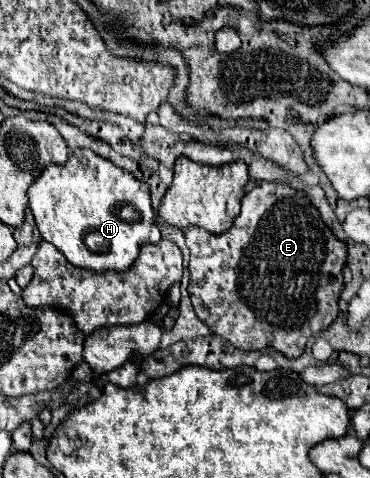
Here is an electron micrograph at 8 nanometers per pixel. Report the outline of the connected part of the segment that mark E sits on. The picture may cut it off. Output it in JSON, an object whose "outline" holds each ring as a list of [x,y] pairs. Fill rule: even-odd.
{"outline":[[[263,182],[243,196],[241,214],[231,230],[213,236],[201,228],[189,228],[185,242],[190,250],[189,296],[195,314],[215,334],[223,336],[235,348],[265,350],[273,348],[287,358],[299,358],[307,340],[327,328],[339,316],[339,294],[343,290],[343,266],[347,248],[321,222],[307,196],[285,184]]]}

